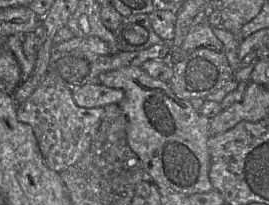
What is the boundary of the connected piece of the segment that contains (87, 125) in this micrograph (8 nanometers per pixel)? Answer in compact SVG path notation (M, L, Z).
M48 72L33 94L17 106L18 120L32 127L46 165L57 173L74 165L88 151L105 111L103 107L79 107L72 92L55 74Z

